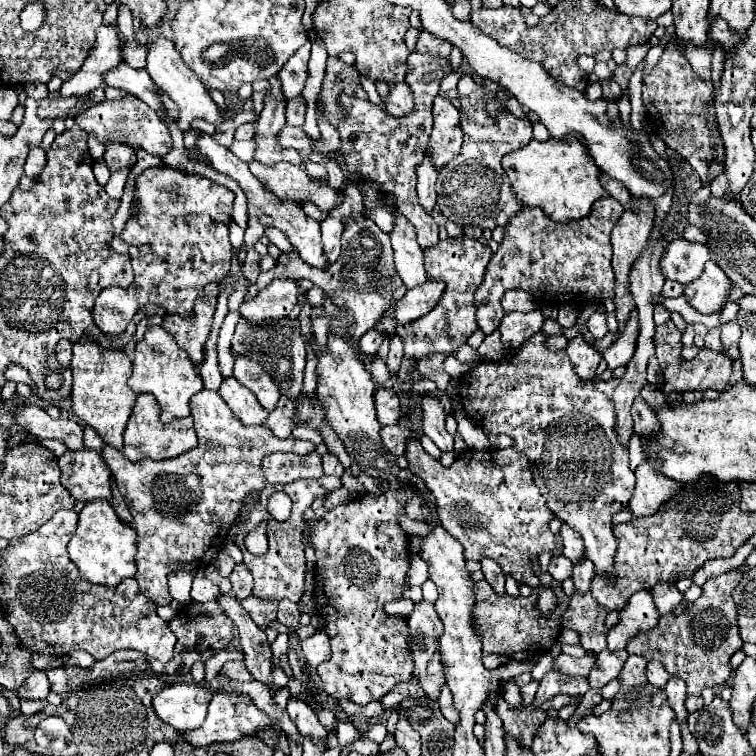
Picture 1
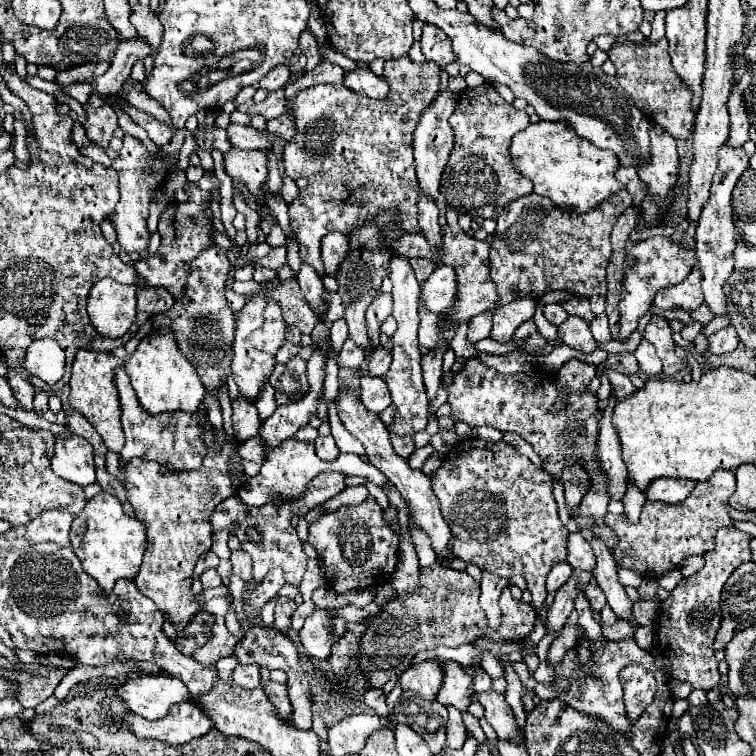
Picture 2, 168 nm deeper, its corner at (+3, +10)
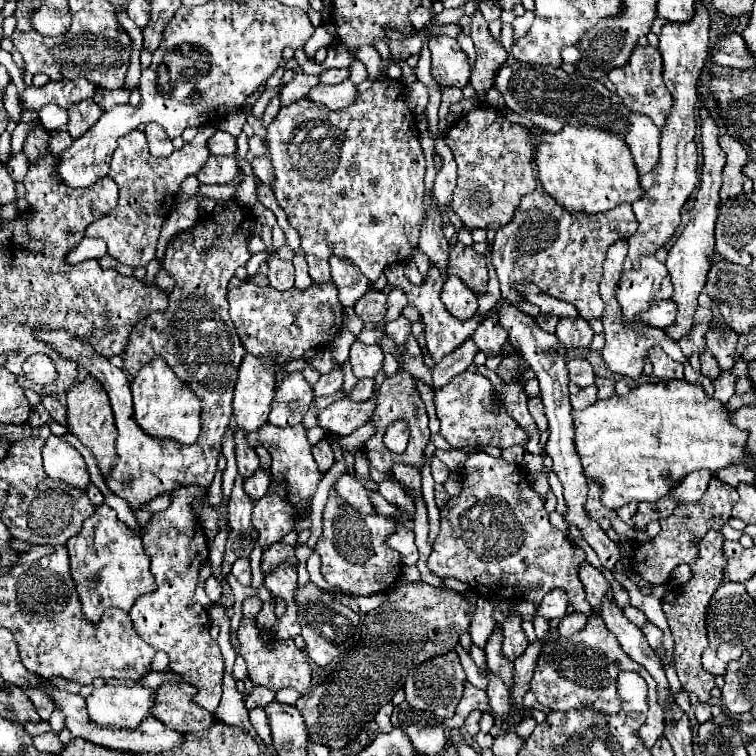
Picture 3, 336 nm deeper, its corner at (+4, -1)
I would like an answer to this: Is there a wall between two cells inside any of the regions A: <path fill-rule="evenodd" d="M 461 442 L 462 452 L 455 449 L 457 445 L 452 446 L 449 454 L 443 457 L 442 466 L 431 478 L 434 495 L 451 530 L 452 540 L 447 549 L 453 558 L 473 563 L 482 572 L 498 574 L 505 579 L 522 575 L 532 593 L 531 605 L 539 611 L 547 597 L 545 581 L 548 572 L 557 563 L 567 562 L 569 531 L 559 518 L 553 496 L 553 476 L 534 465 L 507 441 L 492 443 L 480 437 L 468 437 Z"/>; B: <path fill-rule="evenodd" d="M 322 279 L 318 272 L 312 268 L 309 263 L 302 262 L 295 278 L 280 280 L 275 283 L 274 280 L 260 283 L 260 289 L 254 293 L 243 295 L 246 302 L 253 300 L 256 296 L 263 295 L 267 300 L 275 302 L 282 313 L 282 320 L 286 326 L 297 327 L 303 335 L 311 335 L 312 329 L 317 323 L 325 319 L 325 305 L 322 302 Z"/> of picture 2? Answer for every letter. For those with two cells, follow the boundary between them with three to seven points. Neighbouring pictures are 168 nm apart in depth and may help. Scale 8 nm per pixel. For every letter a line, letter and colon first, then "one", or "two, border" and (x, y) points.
A: one
B: two, border (295, 278), (305, 299), (320, 315), (322, 320)

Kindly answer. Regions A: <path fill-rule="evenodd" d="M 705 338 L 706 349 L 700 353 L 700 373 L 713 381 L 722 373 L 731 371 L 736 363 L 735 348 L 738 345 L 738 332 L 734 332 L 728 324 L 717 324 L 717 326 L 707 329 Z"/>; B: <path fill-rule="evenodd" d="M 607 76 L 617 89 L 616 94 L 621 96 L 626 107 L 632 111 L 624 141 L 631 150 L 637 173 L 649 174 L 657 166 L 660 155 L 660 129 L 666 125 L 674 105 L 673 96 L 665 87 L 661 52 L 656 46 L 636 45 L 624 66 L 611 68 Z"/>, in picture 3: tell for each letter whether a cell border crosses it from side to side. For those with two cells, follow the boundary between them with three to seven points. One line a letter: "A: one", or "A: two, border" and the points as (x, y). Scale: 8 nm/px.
A: two, border (706, 349), (712, 354), (722, 372)
B: two, border (632, 112), (637, 111), (646, 115), (660, 128)

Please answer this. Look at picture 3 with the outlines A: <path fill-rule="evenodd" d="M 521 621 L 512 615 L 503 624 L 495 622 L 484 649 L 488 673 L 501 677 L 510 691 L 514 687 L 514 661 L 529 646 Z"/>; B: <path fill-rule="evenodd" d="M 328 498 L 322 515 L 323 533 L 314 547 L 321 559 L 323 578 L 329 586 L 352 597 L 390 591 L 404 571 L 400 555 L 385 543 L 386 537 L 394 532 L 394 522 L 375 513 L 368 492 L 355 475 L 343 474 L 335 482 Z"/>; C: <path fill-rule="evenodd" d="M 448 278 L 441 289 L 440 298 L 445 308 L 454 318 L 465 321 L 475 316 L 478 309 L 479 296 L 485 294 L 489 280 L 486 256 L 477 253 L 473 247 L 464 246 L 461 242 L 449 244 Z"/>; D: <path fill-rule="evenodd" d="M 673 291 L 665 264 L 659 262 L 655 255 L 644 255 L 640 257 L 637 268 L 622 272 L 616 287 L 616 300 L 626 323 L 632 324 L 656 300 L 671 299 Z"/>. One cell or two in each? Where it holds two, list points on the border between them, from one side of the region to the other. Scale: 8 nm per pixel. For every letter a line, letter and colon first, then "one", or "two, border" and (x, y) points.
A: two, border (502, 624), (501, 651), (508, 659), (513, 661)
B: two, border (333, 488), (335, 495), (349, 507), (362, 514), (374, 513)
C: two, border (448, 275), (456, 275), (477, 297)
D: one

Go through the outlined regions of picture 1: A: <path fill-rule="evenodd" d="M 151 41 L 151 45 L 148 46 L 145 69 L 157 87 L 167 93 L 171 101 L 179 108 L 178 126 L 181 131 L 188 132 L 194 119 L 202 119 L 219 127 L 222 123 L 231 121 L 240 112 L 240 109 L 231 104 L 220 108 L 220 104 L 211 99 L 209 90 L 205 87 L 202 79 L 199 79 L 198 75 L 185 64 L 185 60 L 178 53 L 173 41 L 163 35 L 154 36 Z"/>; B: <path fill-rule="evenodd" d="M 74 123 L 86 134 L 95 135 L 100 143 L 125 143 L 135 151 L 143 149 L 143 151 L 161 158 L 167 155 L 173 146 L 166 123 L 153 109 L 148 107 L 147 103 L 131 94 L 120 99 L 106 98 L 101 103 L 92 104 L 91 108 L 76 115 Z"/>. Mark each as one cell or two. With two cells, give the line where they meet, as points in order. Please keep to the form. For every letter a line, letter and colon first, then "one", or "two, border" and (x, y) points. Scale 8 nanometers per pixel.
A: one
B: one

